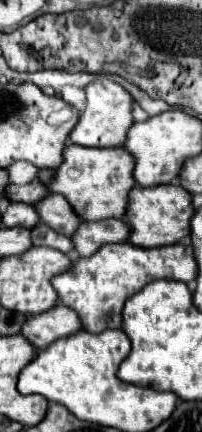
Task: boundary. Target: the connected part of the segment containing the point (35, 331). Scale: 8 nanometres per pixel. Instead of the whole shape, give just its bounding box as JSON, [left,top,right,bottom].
[21,304,83,348]

